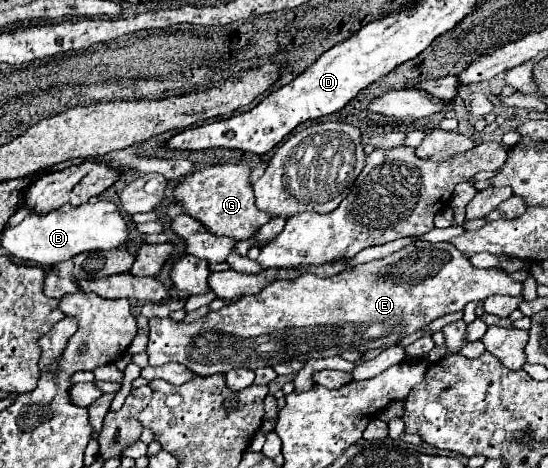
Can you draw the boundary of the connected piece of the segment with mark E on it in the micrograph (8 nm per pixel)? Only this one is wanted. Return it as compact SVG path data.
M417 241L417 245L409 245L389 257L357 265L355 269L347 269L329 279L303 275L295 281L277 281L265 287L259 295L249 295L239 299L237 303L221 307L219 311L209 311L205 317L193 323L177 323L171 321L169 317L151 319L149 321L151 337L147 345L147 355L149 365L165 365L175 361L189 367L197 375L207 377L215 373L227 373L231 369L255 371L259 367L273 367L281 361L293 361L293 359L309 361L319 357L333 357L353 347L355 351L363 353L383 345L393 345L399 339L411 335L419 327L425 327L443 315L463 311L465 305L471 301L485 301L487 297L493 295L520 296L521 291L523 283L515 281L507 271L473 267L469 259L461 255L461 251L451 243Z

